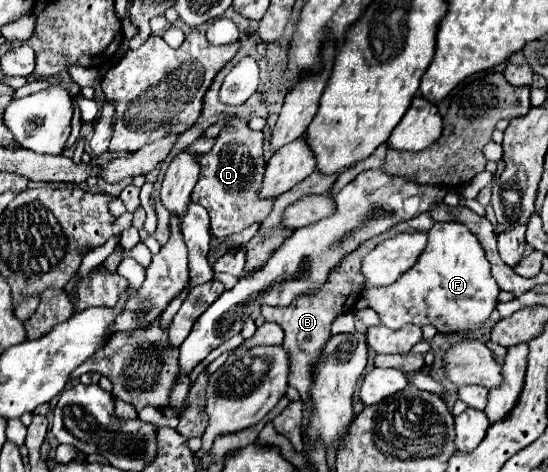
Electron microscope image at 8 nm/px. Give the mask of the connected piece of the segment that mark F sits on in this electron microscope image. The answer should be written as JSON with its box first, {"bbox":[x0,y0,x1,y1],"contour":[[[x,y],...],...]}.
{"bbox":[364,222,500,334],"contour":[[[436,222],[428,230],[426,250],[410,272],[390,286],[368,288],[364,298],[380,316],[380,322],[392,330],[398,330],[404,324],[434,324],[438,332],[472,334],[496,308],[498,292],[500,288],[490,276],[490,262],[486,260],[478,238],[460,222]]]}

